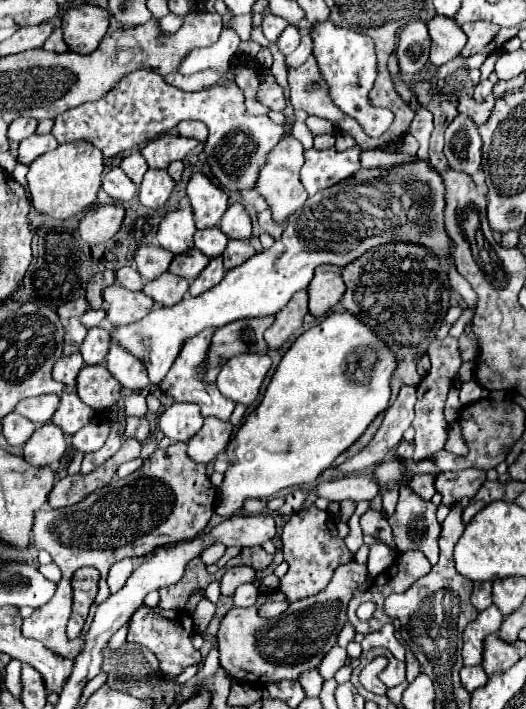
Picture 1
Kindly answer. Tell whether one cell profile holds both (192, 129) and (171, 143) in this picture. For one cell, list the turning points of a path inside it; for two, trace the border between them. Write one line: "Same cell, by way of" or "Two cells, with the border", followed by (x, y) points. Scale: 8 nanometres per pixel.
Two cells, with the border (174, 132), (177, 132), (180, 136), (185, 136), (186, 138), (196, 139), (200, 144)

